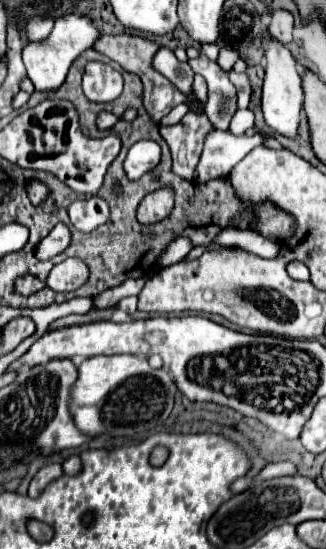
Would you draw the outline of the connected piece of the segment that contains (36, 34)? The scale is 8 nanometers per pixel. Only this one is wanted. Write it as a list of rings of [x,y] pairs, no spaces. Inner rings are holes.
[[[42,16],[42,18],[32,18],[30,22],[28,22],[28,40],[44,40],[48,34],[50,34],[50,30],[52,30],[52,26],[54,26],[54,20],[52,18],[48,18],[48,16]]]

